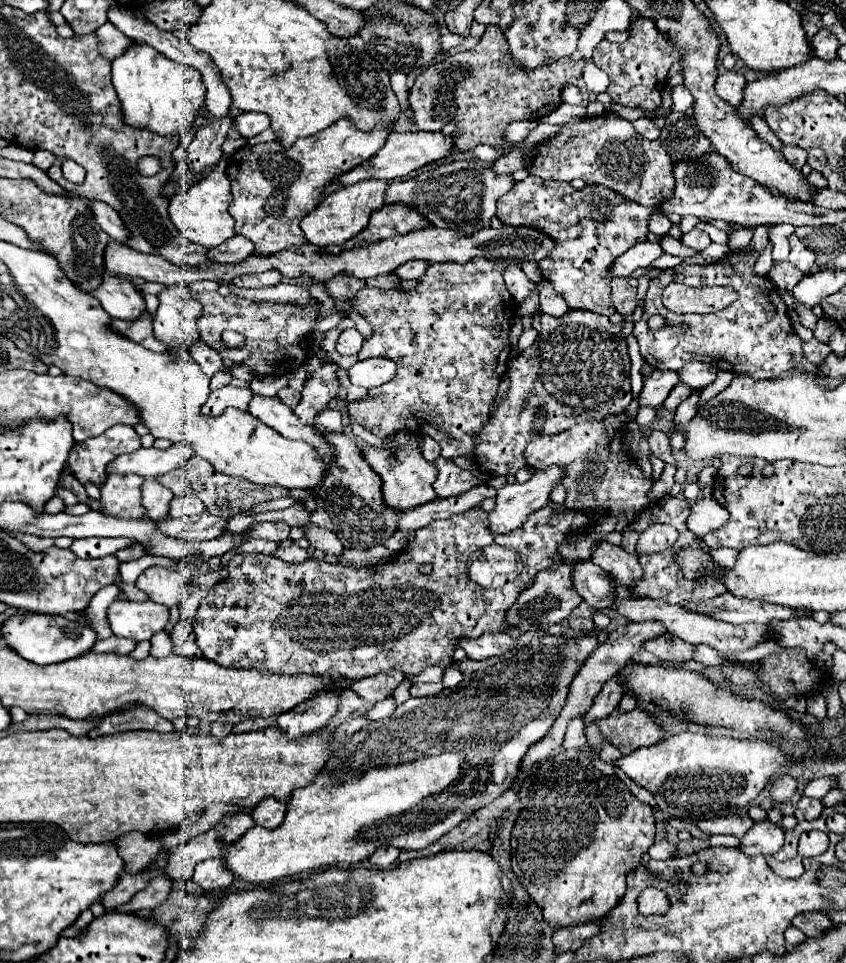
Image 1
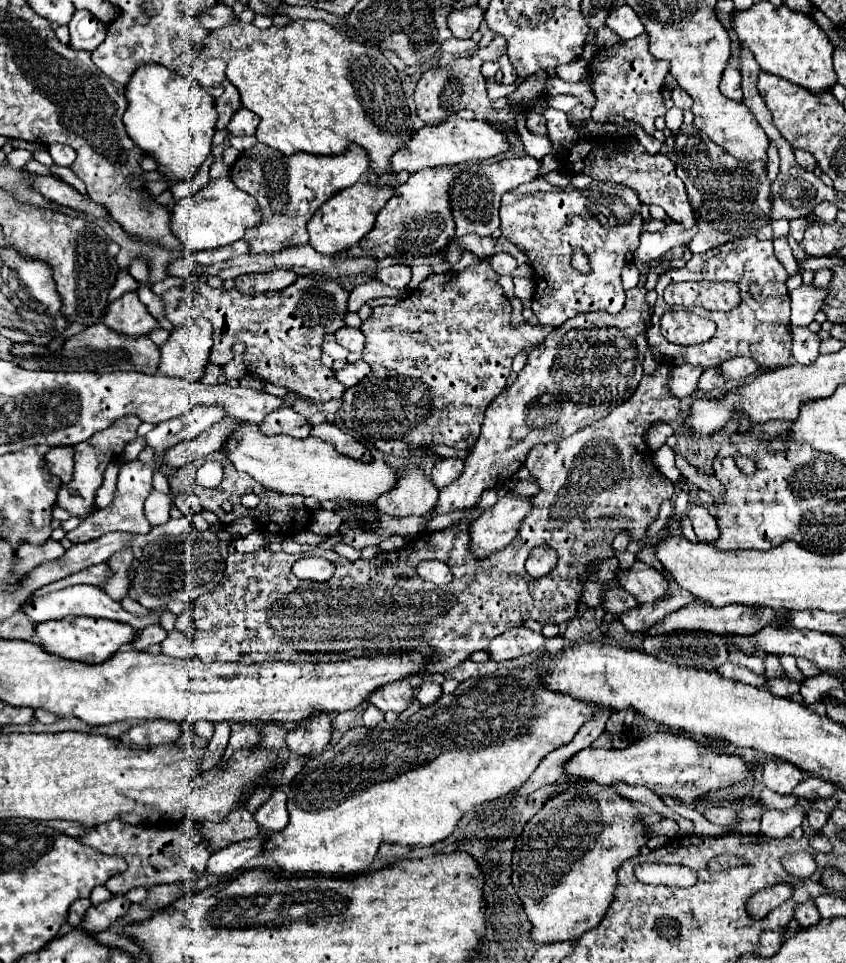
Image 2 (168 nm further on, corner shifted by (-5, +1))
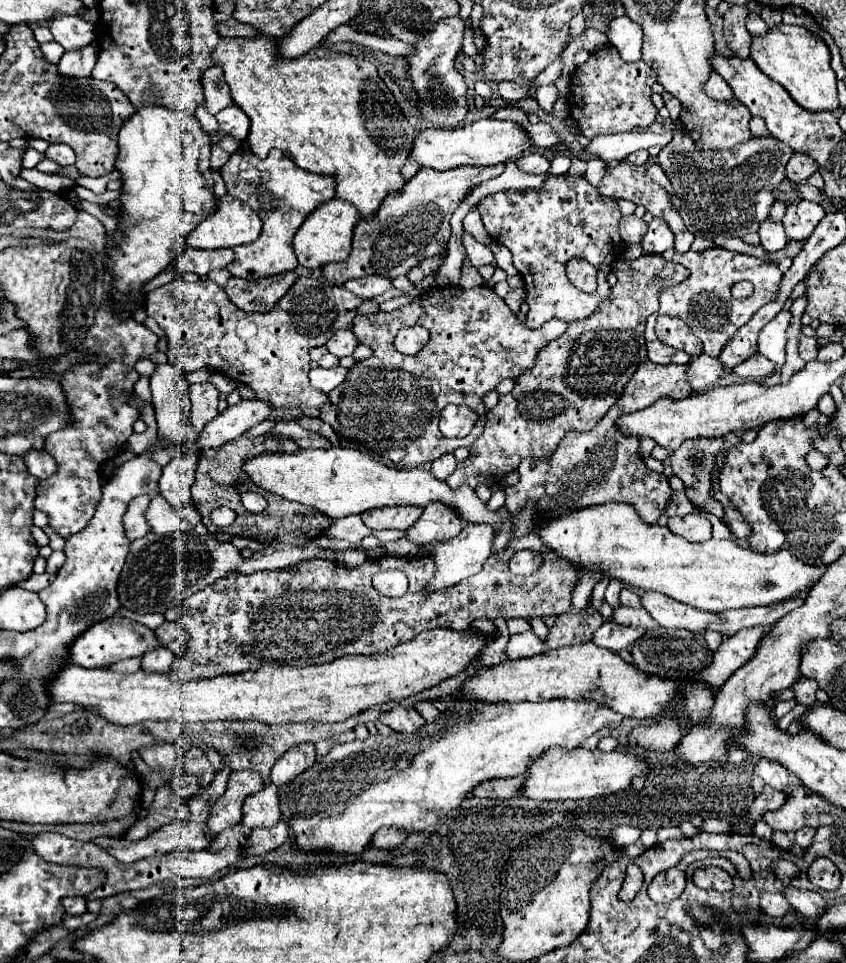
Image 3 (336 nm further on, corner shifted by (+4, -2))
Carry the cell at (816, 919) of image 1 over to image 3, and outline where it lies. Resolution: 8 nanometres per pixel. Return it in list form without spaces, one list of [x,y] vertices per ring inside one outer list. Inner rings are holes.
[[[763,893],[761,895],[761,909],[771,917],[785,917],[787,913],[795,911],[781,893]]]

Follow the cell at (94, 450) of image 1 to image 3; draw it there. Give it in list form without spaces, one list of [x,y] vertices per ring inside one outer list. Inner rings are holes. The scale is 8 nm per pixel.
[[[113,305],[99,309],[95,323],[81,345],[81,349],[95,353],[99,361],[73,367],[73,371],[61,377],[75,425],[49,435],[47,451],[57,459],[57,473],[51,479],[37,483],[35,497],[35,509],[47,513],[49,525],[61,537],[81,531],[95,515],[95,507],[101,499],[101,463],[111,459],[127,443],[133,433],[133,423],[139,419],[139,411],[121,399],[121,391],[133,391],[133,385],[139,379],[133,369],[137,359],[157,351],[159,337],[153,331],[133,317],[117,319],[119,315],[115,313],[117,309]]]

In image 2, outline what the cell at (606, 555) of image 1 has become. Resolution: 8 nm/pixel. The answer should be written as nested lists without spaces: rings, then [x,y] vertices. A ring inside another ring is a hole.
[[[634,562],[630,570],[618,570],[618,580],[638,602],[668,598],[668,578],[644,562]]]

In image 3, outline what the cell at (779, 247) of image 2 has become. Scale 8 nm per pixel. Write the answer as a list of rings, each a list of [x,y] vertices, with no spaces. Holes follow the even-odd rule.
[[[765,219],[765,223],[761,223],[759,235],[761,235],[761,245],[767,251],[779,251],[787,243],[787,235],[783,231],[783,225],[781,223],[775,223],[771,219]]]

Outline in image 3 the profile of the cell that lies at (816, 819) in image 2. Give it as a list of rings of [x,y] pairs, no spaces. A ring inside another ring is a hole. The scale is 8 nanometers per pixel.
[[[803,827],[801,831],[797,831],[797,833],[795,833],[795,845],[799,845],[801,849],[809,847],[815,831],[817,831],[817,829],[813,829],[813,827]]]

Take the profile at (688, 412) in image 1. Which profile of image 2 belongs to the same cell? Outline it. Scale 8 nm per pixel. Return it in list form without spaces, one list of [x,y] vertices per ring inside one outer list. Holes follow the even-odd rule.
[[[658,422],[658,424],[654,424],[650,430],[648,430],[648,434],[646,434],[646,442],[648,442],[648,446],[650,446],[650,450],[658,450],[662,444],[664,444],[664,440],[668,438],[668,436],[672,436],[674,434],[674,428],[670,426],[670,424],[666,424],[666,422]]]

